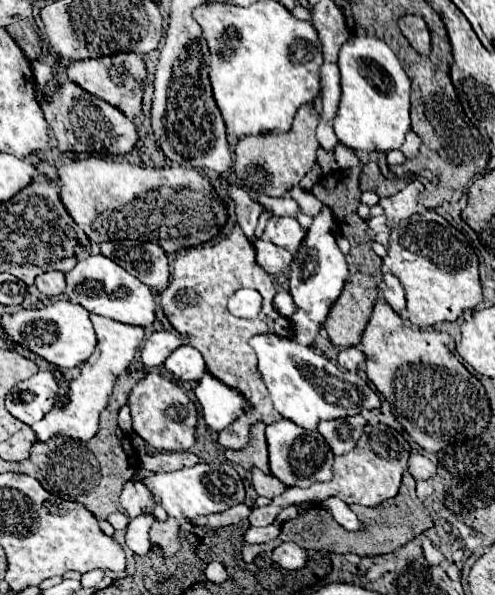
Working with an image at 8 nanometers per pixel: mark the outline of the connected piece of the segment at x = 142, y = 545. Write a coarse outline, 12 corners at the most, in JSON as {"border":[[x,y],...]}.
{"border":[[154,516],[128,524],[126,544],[138,556],[152,546],[148,530]]}

